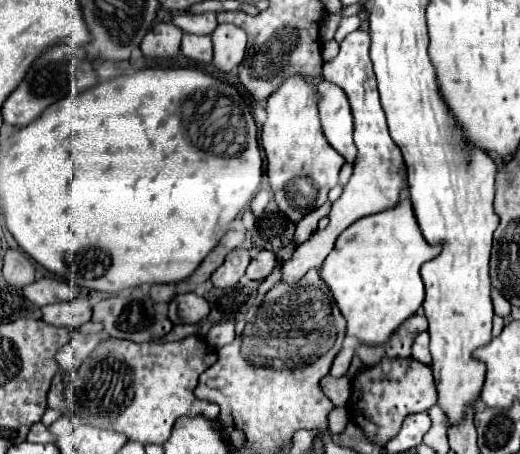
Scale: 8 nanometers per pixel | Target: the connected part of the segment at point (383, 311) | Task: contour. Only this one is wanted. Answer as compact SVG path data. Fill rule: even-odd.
M409 198L391 210L351 224L337 238L335 248L321 266L321 276L347 320L347 334L371 346L387 342L403 320L413 316L423 304L425 288L419 268L423 262L435 258L439 250L439 244L429 244L423 238Z

